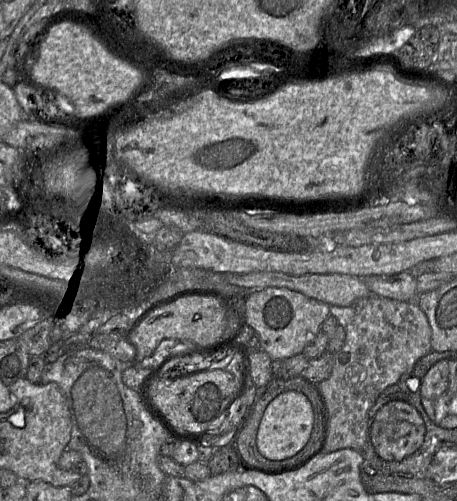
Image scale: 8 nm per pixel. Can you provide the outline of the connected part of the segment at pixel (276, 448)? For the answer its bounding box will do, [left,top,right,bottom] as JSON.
[256,391,314,461]

